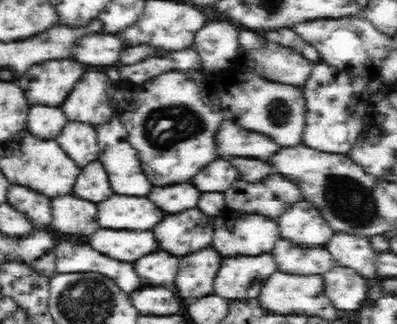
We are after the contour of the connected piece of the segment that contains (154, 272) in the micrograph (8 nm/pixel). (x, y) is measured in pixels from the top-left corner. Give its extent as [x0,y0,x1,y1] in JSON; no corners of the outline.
[136,253,178,285]

